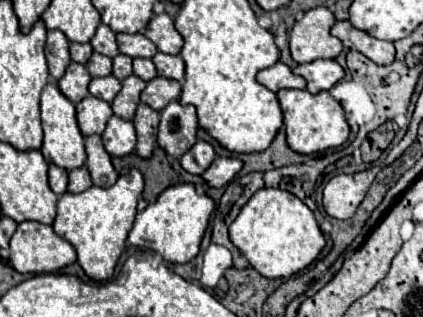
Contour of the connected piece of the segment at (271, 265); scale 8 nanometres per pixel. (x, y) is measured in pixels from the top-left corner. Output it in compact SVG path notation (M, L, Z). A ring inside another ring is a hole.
M279 188L257 190L229 226L229 238L249 264L265 278L287 278L307 268L323 250L325 238L313 212L291 192Z

